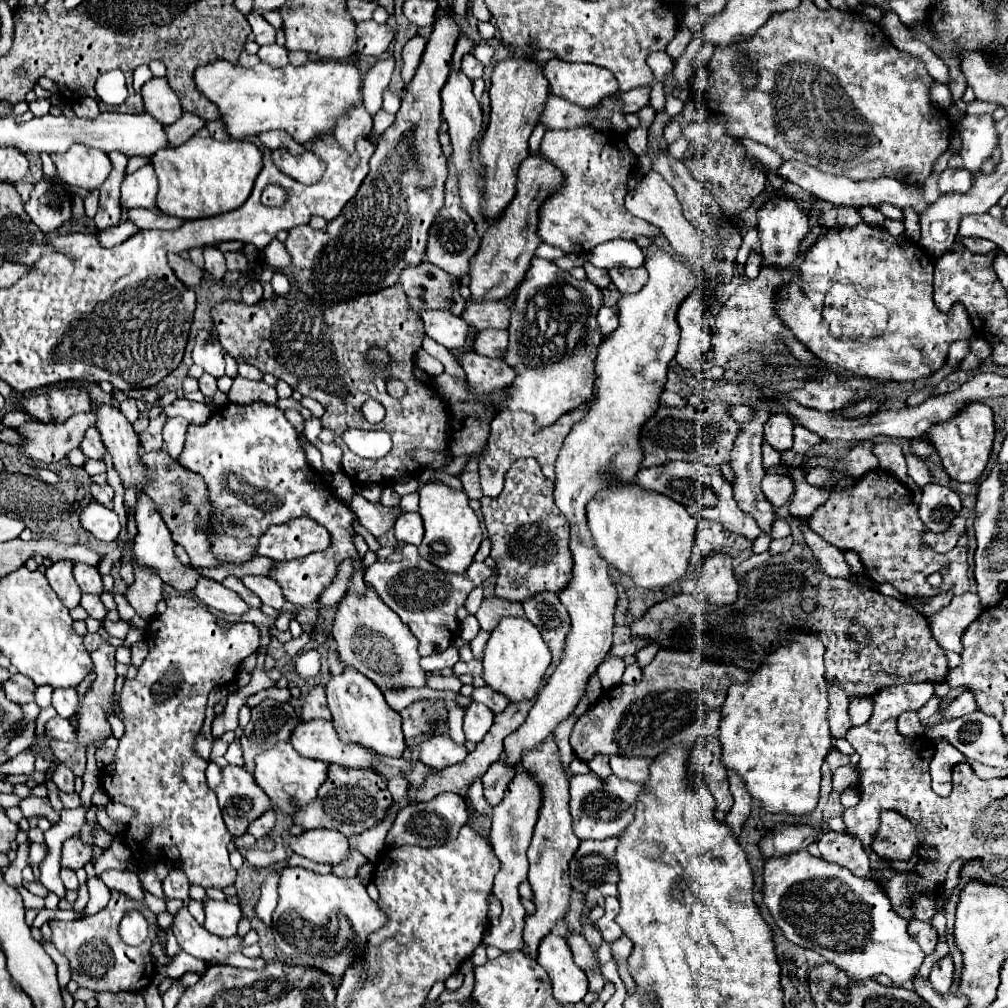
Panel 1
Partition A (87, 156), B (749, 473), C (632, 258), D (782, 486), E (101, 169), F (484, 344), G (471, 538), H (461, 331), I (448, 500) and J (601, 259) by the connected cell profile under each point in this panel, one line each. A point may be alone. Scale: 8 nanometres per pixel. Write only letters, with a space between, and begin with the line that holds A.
A E
B
C J
D
F
G I
H

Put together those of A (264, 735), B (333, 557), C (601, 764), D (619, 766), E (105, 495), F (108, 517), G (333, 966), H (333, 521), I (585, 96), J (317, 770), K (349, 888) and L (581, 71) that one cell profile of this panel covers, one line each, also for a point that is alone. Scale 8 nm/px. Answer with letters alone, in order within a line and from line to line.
A
B H
C
D
E
F
G K
I L
J

